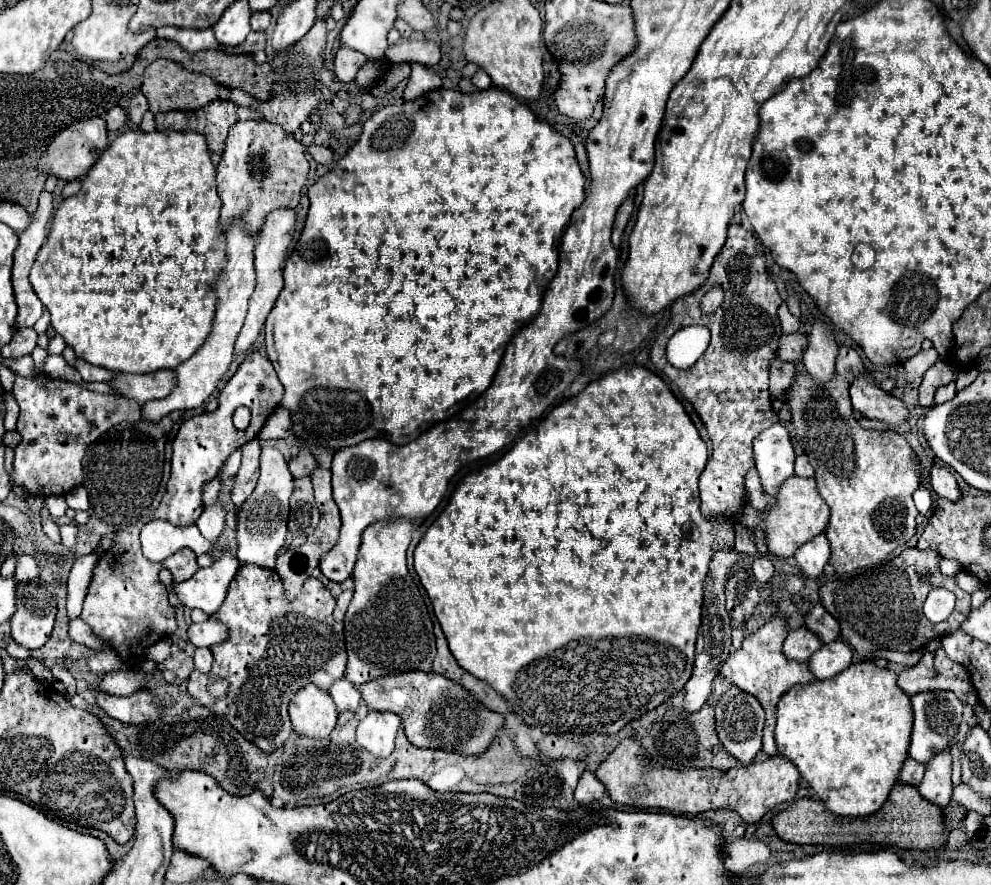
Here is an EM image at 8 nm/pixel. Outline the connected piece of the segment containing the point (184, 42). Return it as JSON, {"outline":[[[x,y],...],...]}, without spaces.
{"outline":[[[161,27],[157,29],[159,39],[171,39],[179,43],[187,53],[199,53],[205,49],[217,49],[219,43],[211,29],[177,29],[177,27]]]}

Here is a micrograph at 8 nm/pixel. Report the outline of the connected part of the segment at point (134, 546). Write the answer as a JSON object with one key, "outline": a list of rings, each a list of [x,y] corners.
{"outline":[[[131,525],[125,531],[117,533],[113,555],[109,549],[99,559],[93,571],[83,613],[81,613],[81,619],[91,627],[93,635],[103,639],[119,655],[119,659],[131,669],[139,667],[147,659],[145,655],[147,647],[155,645],[165,637],[173,637],[177,629],[175,609],[167,601],[169,591],[157,579],[159,571],[163,567],[169,569],[173,573],[173,581],[181,583],[191,579],[199,569],[195,553],[189,549],[177,551],[175,555],[161,561],[161,564],[147,561],[141,553],[139,531],[141,531],[141,525]]]}

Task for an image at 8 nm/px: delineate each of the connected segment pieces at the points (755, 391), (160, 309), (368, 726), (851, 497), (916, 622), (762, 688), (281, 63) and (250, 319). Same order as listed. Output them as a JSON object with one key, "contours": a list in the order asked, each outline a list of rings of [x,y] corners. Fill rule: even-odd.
{"contours":[[[[729,225],[727,243],[715,257],[709,277],[697,291],[679,297],[673,303],[671,321],[651,349],[651,363],[669,377],[669,381],[679,387],[681,395],[695,407],[713,443],[713,457],[699,479],[703,515],[731,517],[739,511],[739,503],[745,503],[743,475],[753,467],[751,443],[755,435],[779,421],[773,413],[767,387],[769,361],[775,357],[781,335],[777,319],[779,305],[781,297],[767,275],[765,255],[755,233],[743,225]],[[713,285],[721,285],[725,289],[725,301],[721,309],[703,319],[699,303],[703,291],[709,291]],[[689,325],[707,325],[711,331],[711,343],[693,367],[675,369],[667,363],[665,347],[679,329]]],[[[125,131],[117,135],[107,151],[99,157],[95,167],[91,167],[87,177],[83,179],[81,191],[61,201],[61,205],[57,207],[53,215],[53,225],[49,225],[47,241],[39,249],[31,267],[31,285],[41,303],[51,313],[51,325],[55,333],[61,335],[69,347],[73,347],[79,359],[121,373],[153,373],[159,369],[173,369],[179,363],[187,361],[191,355],[195,355],[195,351],[207,339],[215,315],[215,297],[211,295],[211,283],[215,283],[219,271],[223,269],[225,255],[225,235],[219,231],[221,207],[223,205],[215,183],[215,165],[211,163],[211,155],[203,135],[191,131]]],[[[377,713],[369,715],[357,727],[357,743],[365,747],[373,757],[389,757],[395,749],[395,737],[401,727],[401,719],[395,713]]],[[[797,371],[795,383],[785,391],[787,405],[791,411],[791,423],[795,429],[795,443],[809,457],[809,463],[815,469],[817,493],[829,505],[831,517],[825,529],[825,535],[831,543],[829,563],[837,573],[849,573],[859,567],[873,565],[885,559],[895,549],[903,547],[917,531],[917,509],[913,505],[913,491],[919,489],[919,463],[917,455],[907,443],[907,439],[895,431],[875,431],[863,429],[853,415],[849,399],[849,381],[841,375],[835,375],[829,381],[819,381],[805,371]]],[[[905,549],[901,555],[891,559],[889,563],[867,569],[859,575],[833,579],[821,585],[819,597],[823,607],[839,621],[841,639],[857,651],[861,657],[869,657],[873,651],[903,651],[911,653],[925,647],[931,639],[947,633],[947,623],[931,623],[923,615],[921,607],[925,597],[933,589],[949,589],[959,599],[957,607],[957,629],[967,619],[971,611],[971,595],[961,591],[953,577],[945,577],[939,573],[937,563],[939,555],[935,551],[919,551]]],[[[775,617],[769,623],[765,623],[757,633],[747,635],[741,649],[731,651],[727,663],[723,663],[721,667],[721,675],[735,687],[739,687],[741,691],[753,695],[765,709],[765,729],[763,729],[763,753],[767,755],[777,755],[777,747],[775,747],[775,739],[773,739],[773,717],[775,717],[775,709],[777,709],[777,701],[783,697],[785,691],[789,691],[795,685],[803,685],[803,683],[813,683],[815,675],[809,671],[809,665],[805,661],[793,661],[789,657],[785,657],[783,653],[783,641],[789,633],[787,627],[787,619],[785,617]]],[[[317,21],[311,27],[309,35],[305,35],[295,47],[291,47],[291,51],[269,53],[269,63],[273,65],[273,71],[275,71],[275,95],[271,97],[271,101],[257,101],[249,93],[245,93],[241,89],[231,89],[231,87],[221,87],[219,99],[233,101],[241,107],[253,107],[263,113],[265,121],[279,123],[287,133],[293,133],[301,127],[303,121],[307,121],[311,117],[311,111],[315,107],[323,107],[323,103],[327,99],[331,99],[339,89],[349,89],[351,93],[361,93],[361,91],[367,93],[369,89],[361,89],[355,83],[349,83],[349,85],[339,83],[335,79],[333,71],[325,69],[325,59],[323,59],[325,39],[327,39],[325,21]]],[[[279,209],[279,211],[273,211],[271,215],[267,215],[267,221],[263,225],[263,231],[261,231],[257,247],[255,247],[257,285],[255,285],[255,291],[249,299],[249,313],[245,317],[243,329],[241,329],[237,343],[235,343],[235,355],[243,355],[243,353],[251,351],[255,339],[259,337],[259,333],[265,325],[267,315],[271,313],[271,309],[273,309],[273,305],[275,305],[275,301],[283,289],[283,261],[287,255],[287,247],[293,239],[293,233],[295,233],[295,211],[293,209]]]]}

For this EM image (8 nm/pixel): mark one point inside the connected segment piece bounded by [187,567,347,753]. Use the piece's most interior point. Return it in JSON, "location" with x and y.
{"location":[274,647]}

